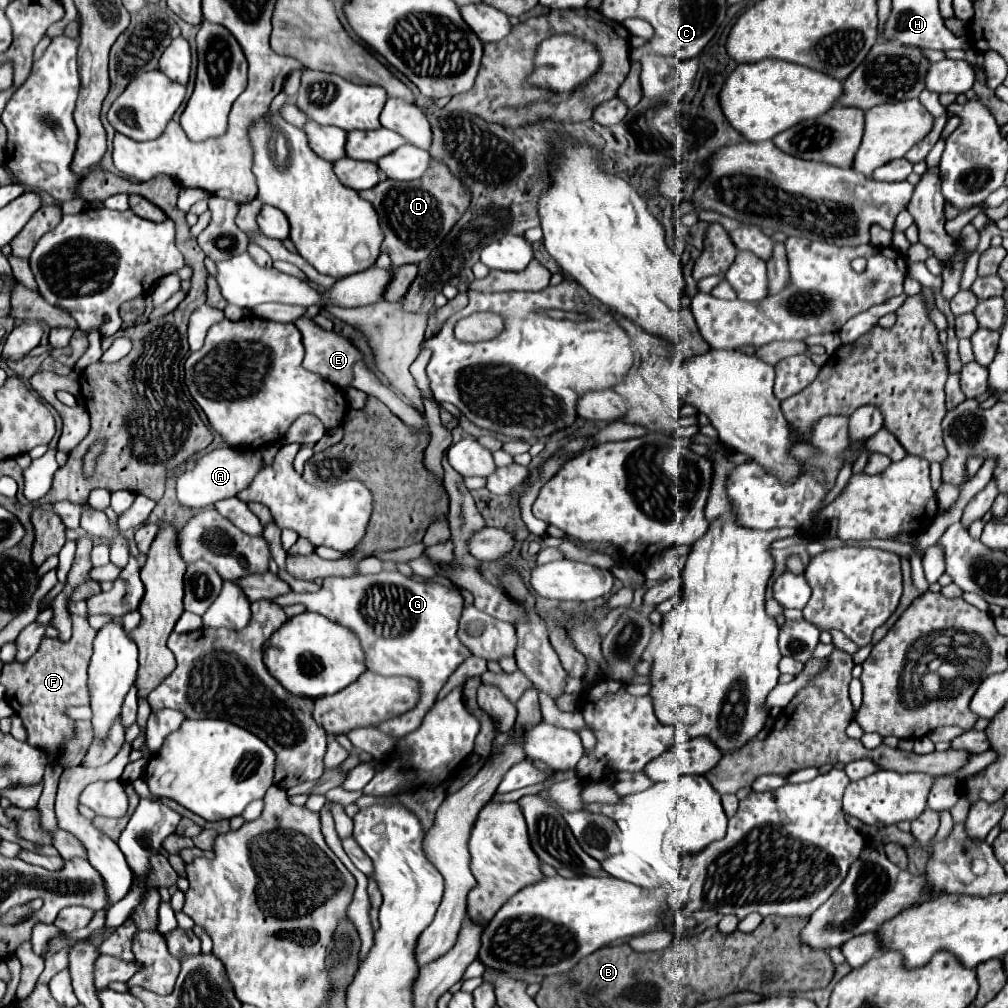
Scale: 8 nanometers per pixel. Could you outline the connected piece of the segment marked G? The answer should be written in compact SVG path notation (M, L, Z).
M381 571L377 575L355 575L355 577L327 577L321 585L321 589L317 593L287 593L287 595L279 595L273 599L273 603L279 603L281 607L285 605L293 605L293 603L301 603L305 605L309 611L315 611L319 615L327 615L331 621L337 621L349 629L353 629L357 633L357 637L361 639L363 649L367 651L367 669L379 675L407 675L419 681L421 685L421 699L419 703L409 711L403 713L395 719L383 721L377 725L377 729L385 735L391 737L405 737L407 733L415 731L425 713L431 709L431 705L435 703L437 693L441 691L441 687L447 683L449 675L471 655L467 651L467 647L463 647L463 643L459 643L457 637L457 625L461 619L461 611L463 611L463 595L453 587L453 585L441 585L437 581L427 581L421 583L413 577L405 577L399 571L395 573L387 573Z

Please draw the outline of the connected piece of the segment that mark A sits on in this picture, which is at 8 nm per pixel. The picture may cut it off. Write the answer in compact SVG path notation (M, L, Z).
M225 447L215 449L211 453L205 453L197 459L195 467L191 471L185 471L177 479L177 499L185 507L203 509L207 505L213 505L221 499L235 497L239 491L243 491L255 477L255 473L263 467L261 451L247 449L247 447Z

